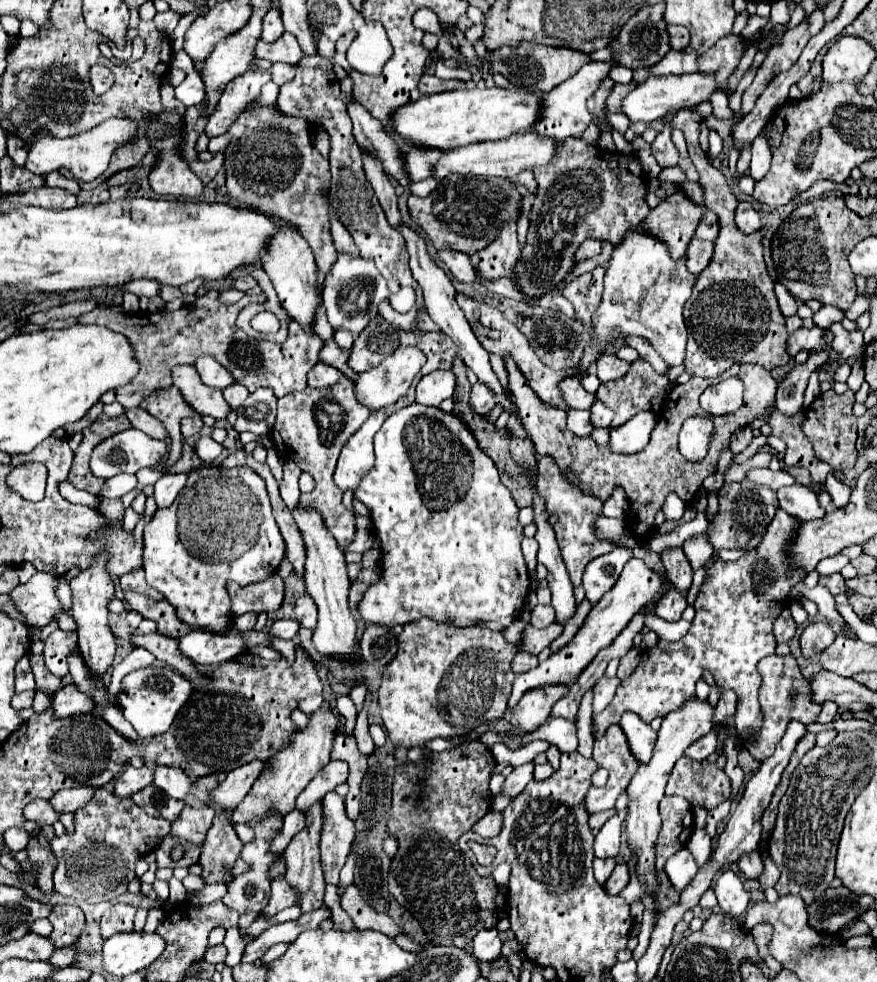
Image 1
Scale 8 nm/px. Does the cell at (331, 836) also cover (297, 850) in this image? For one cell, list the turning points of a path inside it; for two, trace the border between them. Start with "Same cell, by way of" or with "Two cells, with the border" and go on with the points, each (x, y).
Two cells, with the border (322, 799), (323, 825), (321, 837), (319, 840), (319, 848), (320, 861), (326, 884)

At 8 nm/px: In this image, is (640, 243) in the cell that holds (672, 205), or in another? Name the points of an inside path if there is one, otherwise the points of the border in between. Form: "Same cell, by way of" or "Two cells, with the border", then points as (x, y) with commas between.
Two cells, with the border (637, 226), (638, 231), (640, 233), (648, 234), (653, 238), (657, 238), (659, 242), (663, 242), (664, 245), (667, 245), (669, 256), (678, 261)

